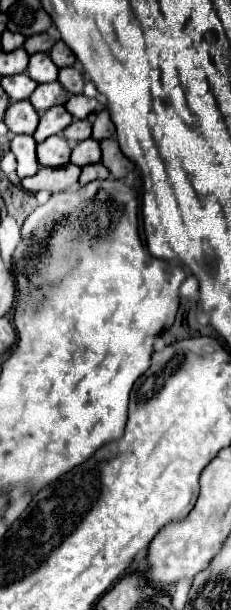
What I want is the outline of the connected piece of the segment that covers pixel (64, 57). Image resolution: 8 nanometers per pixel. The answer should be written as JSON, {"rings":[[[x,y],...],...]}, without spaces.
{"rings":[[[58,41],[52,49],[50,49],[50,57],[52,57],[52,63],[56,67],[72,67],[76,57],[74,53],[70,51],[70,47],[64,43],[64,41]]]}

